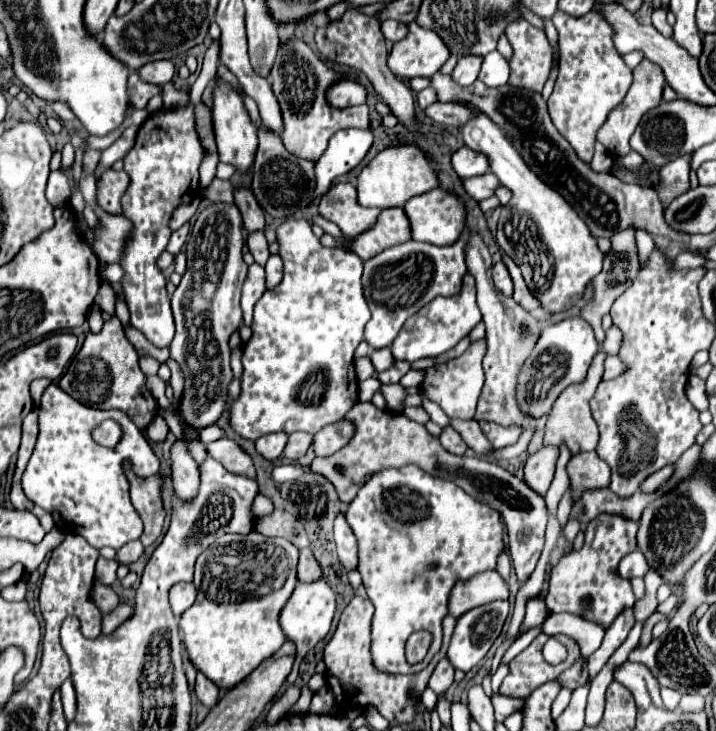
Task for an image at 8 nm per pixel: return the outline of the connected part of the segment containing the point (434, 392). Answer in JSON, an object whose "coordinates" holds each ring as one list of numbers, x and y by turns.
{"coordinates":[[484,338,480,342,472,342,470,348,440,366,428,368,424,372,424,380,422,380,422,394,436,402,446,414,448,418,460,418,460,420,472,420,474,418,474,410,476,410,476,402,484,384,484,372,482,372,482,358,484,358,484,350,486,350,486,342]]}

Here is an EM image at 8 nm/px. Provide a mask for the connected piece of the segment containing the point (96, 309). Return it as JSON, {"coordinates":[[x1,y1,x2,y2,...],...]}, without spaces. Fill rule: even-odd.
{"coordinates":[[94,304,94,306,92,306,90,316,88,316,88,324,90,324,90,332,94,332,94,334,102,330,104,320,102,320,102,310,100,310,100,306,98,306,98,304]]}

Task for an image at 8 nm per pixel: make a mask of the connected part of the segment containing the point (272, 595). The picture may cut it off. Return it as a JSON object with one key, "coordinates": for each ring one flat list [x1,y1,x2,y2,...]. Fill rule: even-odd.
{"coordinates":[[256,530,246,536,224,534,198,556,194,574,198,598,192,608,180,616,180,630,190,662,218,688,234,688,262,660,270,658,284,644,286,636,278,624,278,614,296,586,296,564,298,548,292,546,292,542,284,538,268,538]]}

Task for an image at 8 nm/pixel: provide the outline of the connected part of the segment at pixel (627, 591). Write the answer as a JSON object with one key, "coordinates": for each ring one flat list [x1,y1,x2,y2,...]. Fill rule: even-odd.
{"coordinates":[[602,514,600,518,592,520,584,532,582,548,564,556,552,570,550,594,546,598,548,610,580,614,608,628,616,614,636,602,630,580,624,580,618,574,618,562,624,558,624,554,636,550,636,532,638,524,619,515]]}

